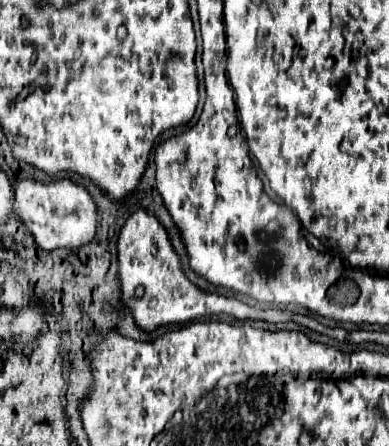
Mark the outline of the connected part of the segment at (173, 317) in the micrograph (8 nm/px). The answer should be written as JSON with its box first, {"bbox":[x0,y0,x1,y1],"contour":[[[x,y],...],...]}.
{"bbox":[117,208,275,332],"contour":[[[145,208],[137,210],[127,218],[119,232],[117,240],[119,248],[119,280],[121,280],[121,294],[125,304],[131,308],[135,322],[151,332],[155,326],[165,324],[185,324],[191,320],[205,318],[207,314],[229,314],[237,320],[269,320],[275,322],[275,310],[257,310],[239,300],[225,298],[219,294],[203,292],[195,284],[187,280],[181,270],[181,260],[177,250],[173,248],[167,230],[159,222],[159,218]]]}

